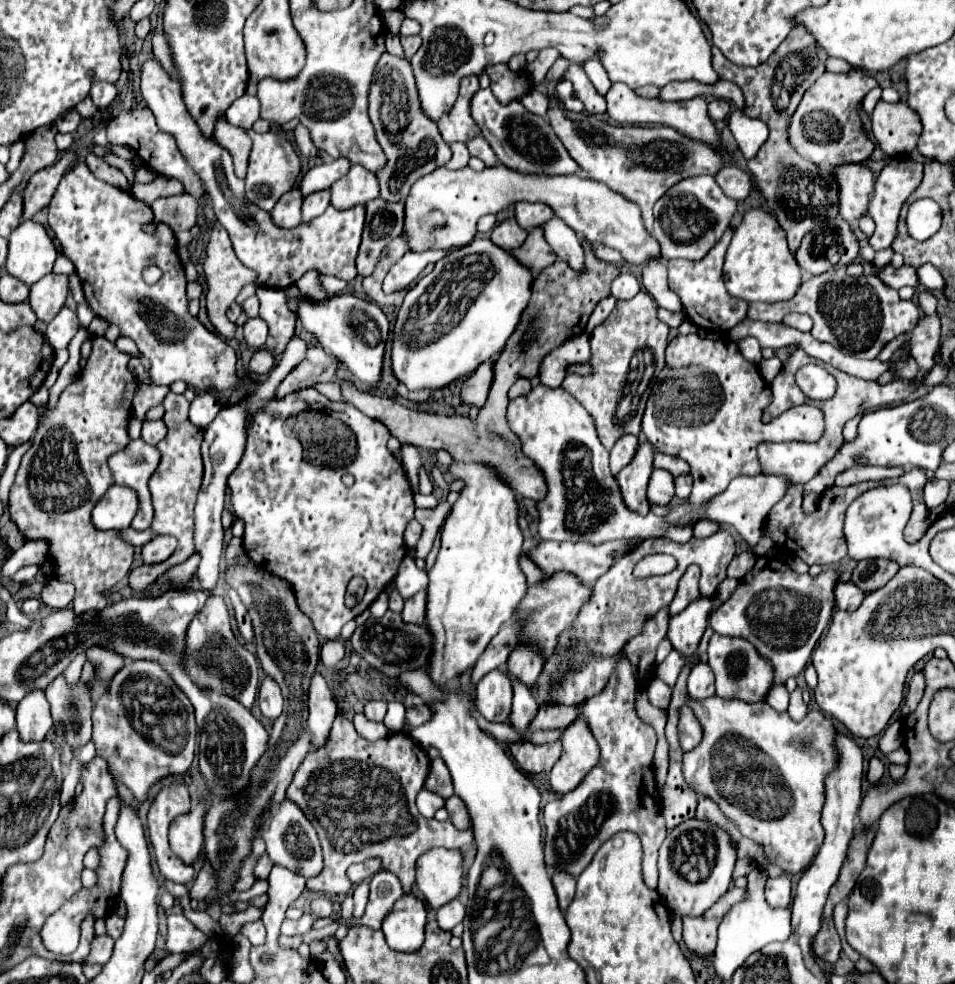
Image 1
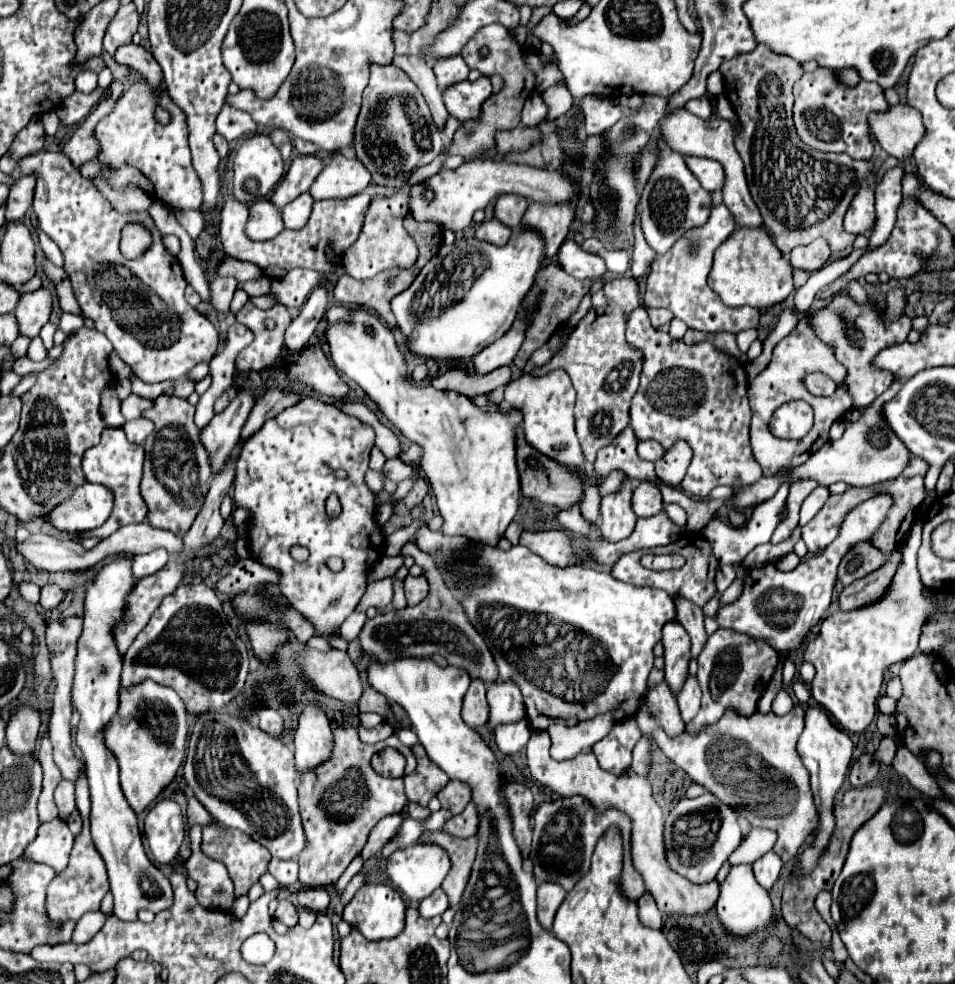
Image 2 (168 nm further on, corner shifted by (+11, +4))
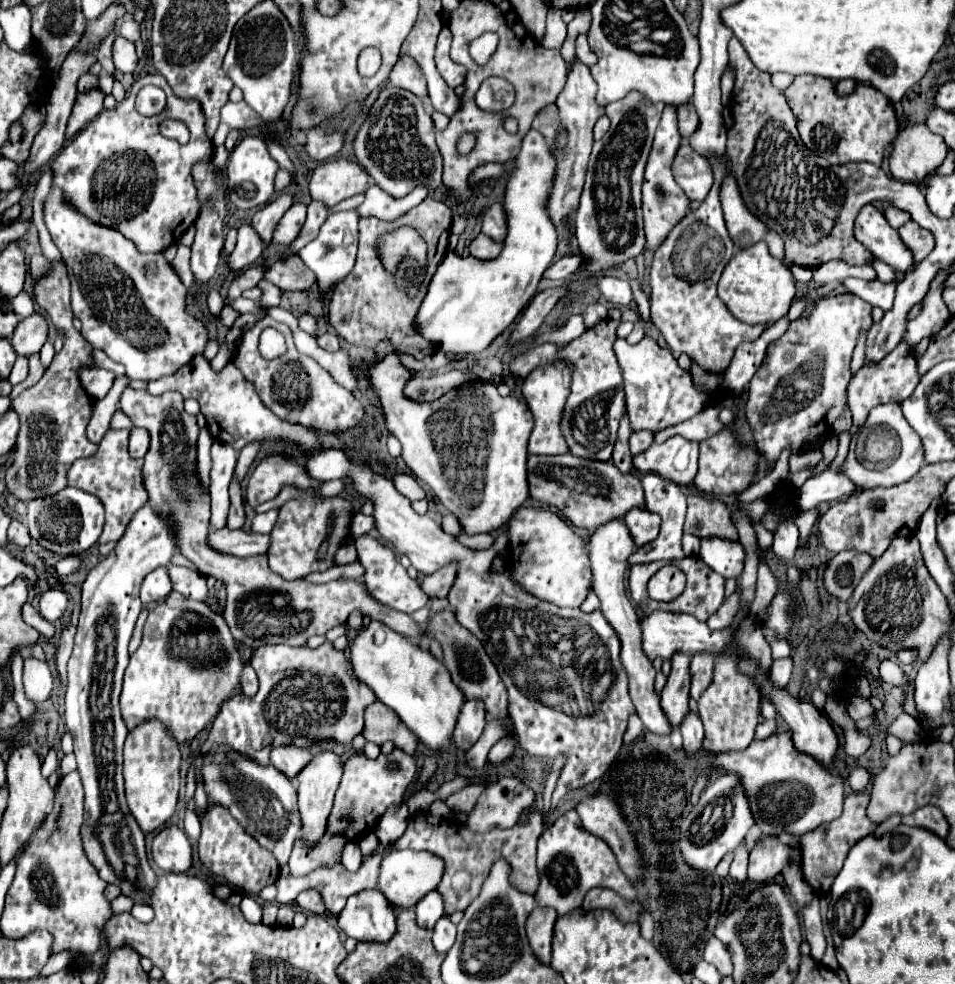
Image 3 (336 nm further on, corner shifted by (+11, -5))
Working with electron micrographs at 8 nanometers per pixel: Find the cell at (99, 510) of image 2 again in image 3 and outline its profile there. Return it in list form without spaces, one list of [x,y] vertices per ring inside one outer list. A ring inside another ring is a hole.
[[[65,487],[57,495],[33,499],[31,505],[27,505],[27,527],[29,527],[31,539],[35,539],[41,547],[61,557],[79,555],[81,551],[87,551],[91,545],[95,545],[101,535],[103,505],[97,497],[91,497],[81,489]]]

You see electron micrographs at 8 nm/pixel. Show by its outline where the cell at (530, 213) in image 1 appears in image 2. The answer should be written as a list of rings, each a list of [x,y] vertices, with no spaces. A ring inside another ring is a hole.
[[[503,194],[503,196],[499,196],[499,200],[495,204],[495,218],[501,220],[503,224],[507,224],[509,228],[517,230],[523,214],[527,212],[527,206],[529,206],[527,198],[515,196],[515,194]]]

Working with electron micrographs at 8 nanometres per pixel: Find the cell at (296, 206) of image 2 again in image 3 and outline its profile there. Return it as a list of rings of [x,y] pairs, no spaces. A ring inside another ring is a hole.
[[[293,203],[289,207],[289,211],[281,217],[281,221],[277,223],[275,227],[275,233],[273,233],[273,245],[277,247],[285,247],[289,243],[293,243],[293,239],[299,235],[301,227],[303,227],[303,221],[305,221],[305,205],[301,203]]]

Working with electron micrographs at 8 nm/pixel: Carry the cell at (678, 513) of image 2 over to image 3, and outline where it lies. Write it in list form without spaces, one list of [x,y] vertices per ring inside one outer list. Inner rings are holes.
[[[683,535],[683,551],[685,555],[697,555],[699,553],[699,539],[695,535]]]

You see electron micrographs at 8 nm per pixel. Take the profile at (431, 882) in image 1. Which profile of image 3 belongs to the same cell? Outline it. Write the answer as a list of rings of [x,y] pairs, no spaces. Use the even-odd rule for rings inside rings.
[[[411,849],[391,851],[381,861],[377,889],[389,899],[391,905],[409,909],[409,907],[415,907],[423,895],[427,895],[429,891],[433,891],[439,885],[441,873],[443,873],[443,861],[439,861],[439,857],[435,857],[427,851],[411,851]]]

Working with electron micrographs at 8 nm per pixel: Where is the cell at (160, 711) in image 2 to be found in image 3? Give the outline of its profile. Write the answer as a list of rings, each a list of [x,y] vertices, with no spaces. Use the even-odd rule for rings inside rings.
[[[157,721],[139,725],[125,741],[125,793],[131,815],[137,819],[143,833],[163,827],[175,813],[179,797],[179,745],[171,741],[171,733]]]

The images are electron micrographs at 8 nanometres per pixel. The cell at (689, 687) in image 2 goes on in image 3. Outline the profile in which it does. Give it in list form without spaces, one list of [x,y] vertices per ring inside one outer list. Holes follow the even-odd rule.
[[[691,711],[685,719],[683,725],[679,727],[681,735],[683,735],[683,751],[687,757],[697,755],[703,749],[703,723],[699,721],[699,717]]]

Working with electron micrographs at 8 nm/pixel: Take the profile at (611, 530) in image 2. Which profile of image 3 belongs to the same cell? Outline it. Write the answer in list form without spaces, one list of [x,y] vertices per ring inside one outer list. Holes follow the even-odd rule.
[[[621,519],[611,521],[611,525],[603,525],[599,527],[593,537],[589,539],[589,547],[591,547],[591,569],[593,569],[593,591],[597,593],[597,597],[601,599],[601,613],[605,615],[605,619],[609,621],[609,625],[615,629],[615,633],[619,635],[621,641],[621,663],[623,669],[627,671],[629,677],[629,695],[633,699],[633,705],[637,709],[637,715],[641,717],[643,725],[657,733],[657,735],[669,735],[671,733],[671,725],[659,705],[659,695],[653,691],[653,681],[655,681],[655,669],[649,661],[649,657],[643,651],[641,645],[641,623],[639,617],[631,605],[631,601],[627,599],[625,593],[625,571],[627,571],[627,559],[633,553],[635,545],[625,529],[627,525]]]

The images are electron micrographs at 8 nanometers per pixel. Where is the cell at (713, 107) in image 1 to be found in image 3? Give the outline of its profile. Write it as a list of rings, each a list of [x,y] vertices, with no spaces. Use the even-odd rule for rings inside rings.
[[[691,103],[677,105],[677,127],[683,139],[687,139],[699,125],[699,117],[695,113],[695,107]]]

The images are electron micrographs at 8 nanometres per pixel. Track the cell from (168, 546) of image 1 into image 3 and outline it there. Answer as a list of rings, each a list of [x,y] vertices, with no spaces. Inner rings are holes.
[[[155,569],[153,573],[149,573],[149,577],[145,577],[141,585],[141,601],[145,607],[155,605],[169,593],[171,593],[171,579],[167,577],[165,569]]]

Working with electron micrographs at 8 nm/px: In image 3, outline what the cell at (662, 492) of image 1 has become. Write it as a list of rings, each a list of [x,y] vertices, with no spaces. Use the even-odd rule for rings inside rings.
[[[631,509],[625,515],[625,525],[635,541],[635,547],[641,547],[657,539],[661,517],[655,513],[649,513],[647,509]]]

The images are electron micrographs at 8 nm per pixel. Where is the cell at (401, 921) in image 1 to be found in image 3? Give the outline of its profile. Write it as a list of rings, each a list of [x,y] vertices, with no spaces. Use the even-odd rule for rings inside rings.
[[[367,889],[347,899],[347,905],[337,917],[337,925],[357,941],[385,943],[395,933],[395,913],[383,893]]]

